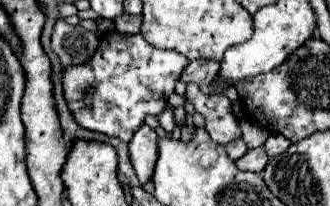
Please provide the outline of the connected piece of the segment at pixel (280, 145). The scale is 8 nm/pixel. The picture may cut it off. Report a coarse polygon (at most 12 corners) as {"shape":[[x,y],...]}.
{"shape":[[270,135],[264,145],[268,157],[276,157],[290,147],[284,135]]}

